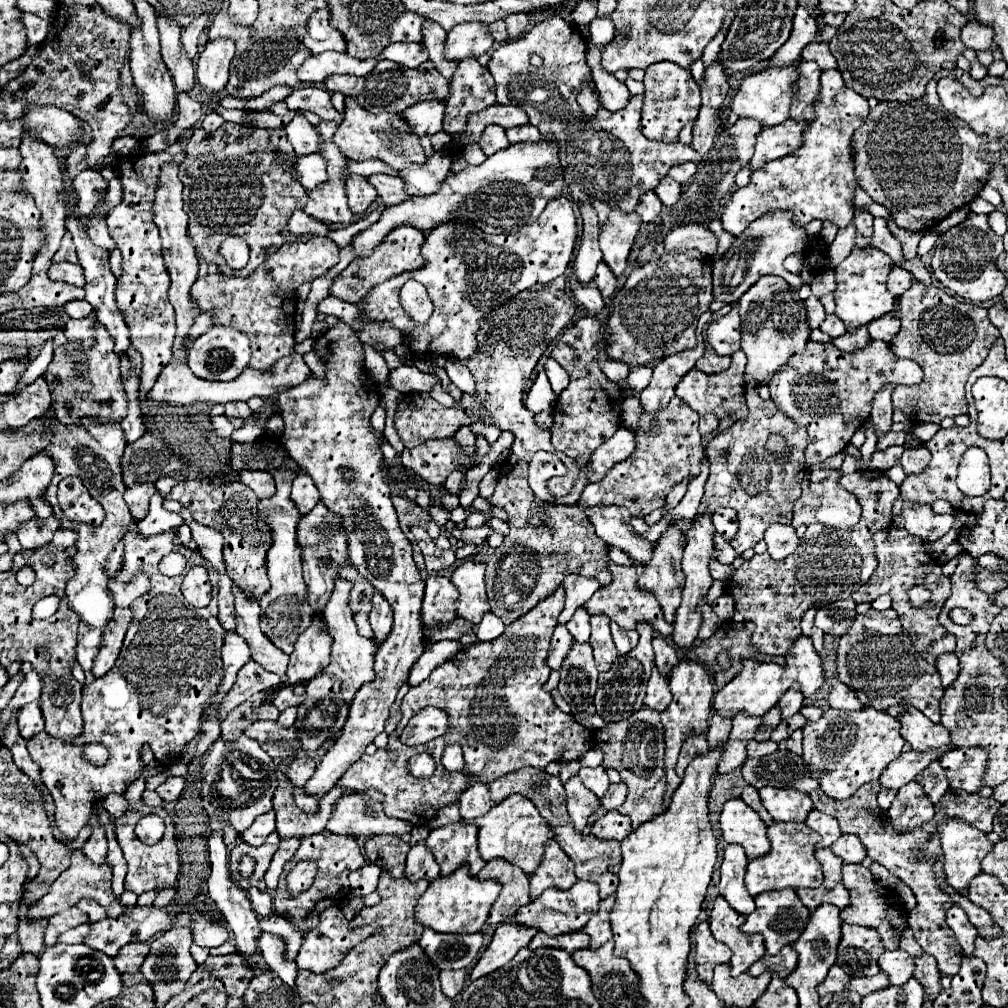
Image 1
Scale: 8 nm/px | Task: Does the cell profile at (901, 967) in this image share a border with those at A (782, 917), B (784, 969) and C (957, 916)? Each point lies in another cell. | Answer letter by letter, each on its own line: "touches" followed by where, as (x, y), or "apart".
A: apart
B: apart
C: apart

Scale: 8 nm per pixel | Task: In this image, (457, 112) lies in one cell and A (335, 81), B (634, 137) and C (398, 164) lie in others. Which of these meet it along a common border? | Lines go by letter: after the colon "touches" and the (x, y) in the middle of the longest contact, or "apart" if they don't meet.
A: touches (447, 90)
B: touches (494, 83)
C: apart

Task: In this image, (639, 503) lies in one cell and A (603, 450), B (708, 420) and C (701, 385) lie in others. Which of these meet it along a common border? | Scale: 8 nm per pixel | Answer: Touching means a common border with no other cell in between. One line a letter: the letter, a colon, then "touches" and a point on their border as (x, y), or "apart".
A: touches (619, 462)
B: touches (698, 426)
C: touches (687, 403)

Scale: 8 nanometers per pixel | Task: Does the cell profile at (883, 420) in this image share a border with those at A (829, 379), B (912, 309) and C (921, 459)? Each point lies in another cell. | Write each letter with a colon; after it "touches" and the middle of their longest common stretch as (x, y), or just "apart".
A: touches (874, 397)
B: touches (891, 398)
C: apart

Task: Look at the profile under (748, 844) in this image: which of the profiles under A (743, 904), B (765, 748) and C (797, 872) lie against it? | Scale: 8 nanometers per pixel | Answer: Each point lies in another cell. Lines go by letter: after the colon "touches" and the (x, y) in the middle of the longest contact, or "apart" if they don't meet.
A: touches (741, 847)
B: apart
C: touches (769, 843)

